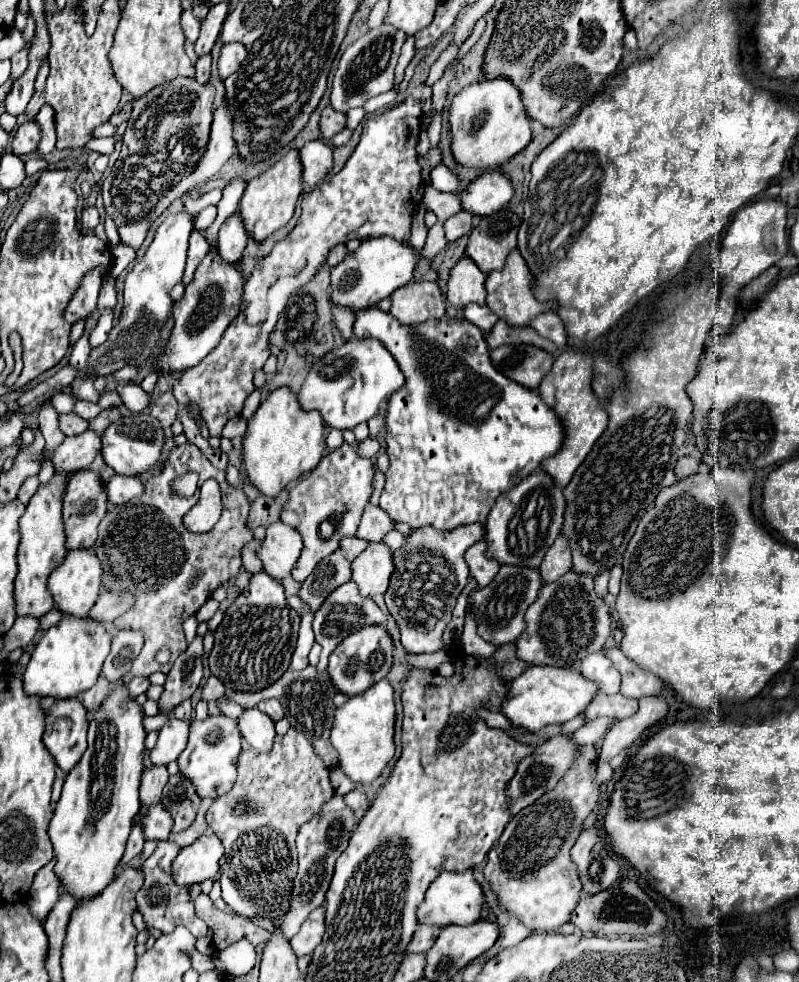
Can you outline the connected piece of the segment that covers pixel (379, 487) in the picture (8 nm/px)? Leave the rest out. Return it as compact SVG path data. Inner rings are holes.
M376 470L374 472L374 484L372 484L372 496L370 496L370 502L372 504L378 504L378 498L380 498L380 494L382 494L382 490L384 490L384 474L380 472L380 470Z

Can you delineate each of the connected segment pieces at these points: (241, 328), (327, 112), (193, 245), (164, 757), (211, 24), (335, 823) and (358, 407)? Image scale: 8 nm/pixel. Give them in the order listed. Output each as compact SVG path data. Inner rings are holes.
M410 98L410 100L404 100L400 106L380 114L378 118L368 118L364 122L360 144L356 146L354 154L348 158L344 168L338 174L334 174L328 182L324 180L322 184L318 184L308 196L304 194L302 214L294 230L272 248L272 252L262 260L262 264L258 262L254 266L250 278L244 284L240 312L222 334L222 340L218 342L218 346L198 366L186 370L182 378L176 380L174 384L176 400L182 406L192 406L192 404L198 406L198 416L206 422L210 436L220 438L224 424L230 418L240 416L244 400L254 390L254 384L252 384L254 372L260 370L270 356L268 336L274 330L282 308L286 306L292 292L296 292L300 284L306 284L318 272L318 268L326 262L328 252L336 244L344 244L352 238L364 240L364 238L378 238L378 236L390 236L398 242L408 242L412 212L420 204L420 166L414 152L414 146L418 142L416 132L420 132L420 128L416 128L414 124L420 124L420 118L422 118L422 106L418 100Z
M326 106L322 110L320 132L322 132L324 140L332 140L332 136L336 136L344 126L346 126L346 114L336 112L332 106Z
M192 232L192 236L190 236L190 248L188 248L188 262L186 262L186 270L184 270L184 278L182 278L184 284L188 284L192 280L196 266L202 262L202 258L208 252L210 252L210 248L208 248L206 238L200 232Z
M174 716L168 718L168 722L160 730L156 746L150 750L150 760L154 766L168 766L180 756L180 752L186 748L188 728L190 722L178 720Z
M220 2L220 4L214 4L210 6L210 12L208 16L202 20L202 30L200 30L200 38L196 40L196 54L198 56L204 56L204 54L210 54L220 30L222 30L222 22L228 14L228 4L226 2Z
M334 794L312 820L308 820L300 826L298 838L296 838L298 876L294 880L294 890L292 890L292 912L288 912L288 916L284 916L284 920L282 920L282 930L288 936L298 932L300 924L308 918L308 914L312 910L316 910L320 904L324 904L324 896L330 888L330 880L332 880L332 872L334 872L334 862L348 846L354 824L356 824L356 820L354 820L352 808L348 808L344 804L344 798L340 794Z
M372 338L348 340L316 360L298 392L302 410L318 410L324 424L336 430L352 430L378 414L380 406L396 388L402 388L404 374L392 354Z

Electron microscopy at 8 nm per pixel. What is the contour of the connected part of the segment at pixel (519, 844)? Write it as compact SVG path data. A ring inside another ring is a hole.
M582 746L582 756L574 760L572 768L560 778L556 788L546 792L542 798L538 798L532 806L518 812L506 826L504 834L498 840L498 846L494 846L488 852L488 862L484 866L486 882L490 884L492 892L496 894L498 906L510 914L514 914L526 928L532 932L554 932L562 924L570 920L572 908L580 900L580 880L576 876L576 864L572 864L570 850L580 834L580 824L584 818L592 812L592 808L598 802L600 788L594 784L596 778L596 748L594 746Z

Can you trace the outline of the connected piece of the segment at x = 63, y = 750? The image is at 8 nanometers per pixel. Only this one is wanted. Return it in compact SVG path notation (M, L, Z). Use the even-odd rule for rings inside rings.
M56 700L46 712L46 730L42 742L62 772L70 772L86 750L88 718L78 700Z

